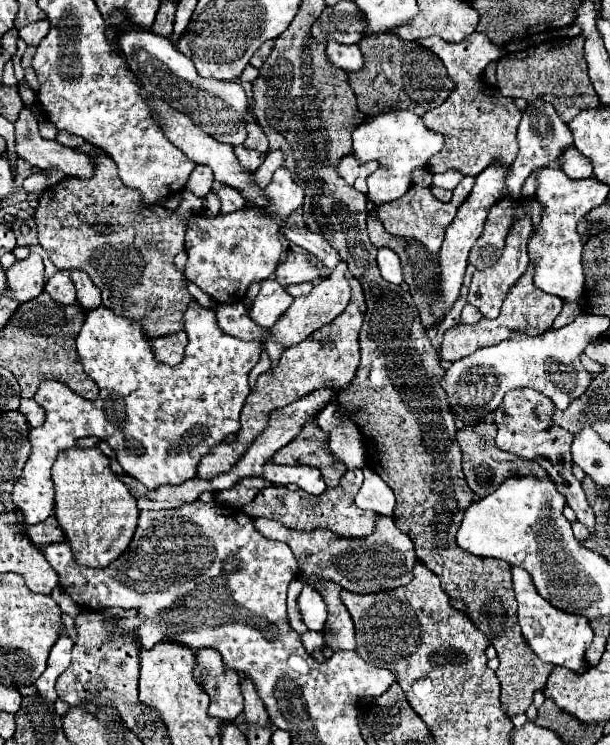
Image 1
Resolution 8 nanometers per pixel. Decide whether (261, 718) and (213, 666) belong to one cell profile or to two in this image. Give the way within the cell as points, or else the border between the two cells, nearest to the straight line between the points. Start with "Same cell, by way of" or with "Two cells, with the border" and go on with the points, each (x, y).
Two cells, with the border (241, 675), (240, 686), (244, 697), (244, 711)

